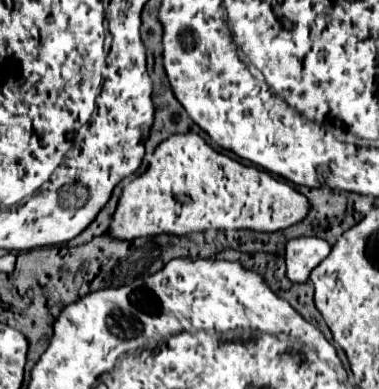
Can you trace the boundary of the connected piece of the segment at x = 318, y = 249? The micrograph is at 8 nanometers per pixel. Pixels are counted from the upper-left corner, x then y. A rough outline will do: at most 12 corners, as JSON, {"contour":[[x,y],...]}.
{"contour":[[297,237],[287,243],[287,277],[307,283],[329,255],[327,241]]}

